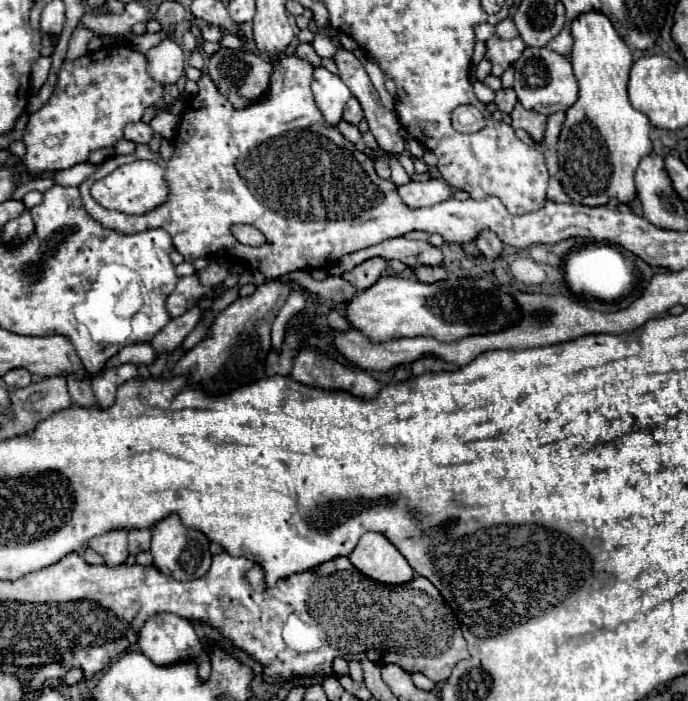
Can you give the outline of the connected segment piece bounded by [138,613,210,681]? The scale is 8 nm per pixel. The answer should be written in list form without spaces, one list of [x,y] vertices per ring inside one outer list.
[[[160,613],[154,615],[152,619],[148,619],[148,623],[144,623],[142,631],[140,631],[140,651],[156,665],[166,667],[166,665],[176,665],[176,663],[184,663],[184,661],[194,661],[198,667],[198,677],[200,681],[208,681],[210,679],[210,655],[204,649],[200,637],[196,635],[194,627],[190,621],[180,619],[178,615],[172,613]]]

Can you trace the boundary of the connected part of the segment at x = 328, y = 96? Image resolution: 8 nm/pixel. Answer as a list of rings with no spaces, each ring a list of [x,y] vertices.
[[[318,67],[314,69],[312,93],[314,93],[316,107],[320,109],[326,123],[338,125],[342,119],[342,109],[346,101],[352,97],[350,89],[342,83],[342,79],[338,75],[332,75],[324,67]]]

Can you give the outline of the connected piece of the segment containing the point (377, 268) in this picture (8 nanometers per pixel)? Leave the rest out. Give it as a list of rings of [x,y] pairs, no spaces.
[[[368,259],[362,265],[354,267],[352,271],[346,271],[342,277],[348,283],[352,283],[358,291],[364,291],[364,289],[372,287],[382,277],[386,267],[388,267],[388,263],[384,259]]]

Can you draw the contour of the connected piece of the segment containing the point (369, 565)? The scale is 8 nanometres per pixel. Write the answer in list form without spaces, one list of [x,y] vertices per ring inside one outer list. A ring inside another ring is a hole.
[[[366,533],[350,553],[350,563],[366,577],[386,585],[402,585],[414,579],[408,561],[380,533]]]

